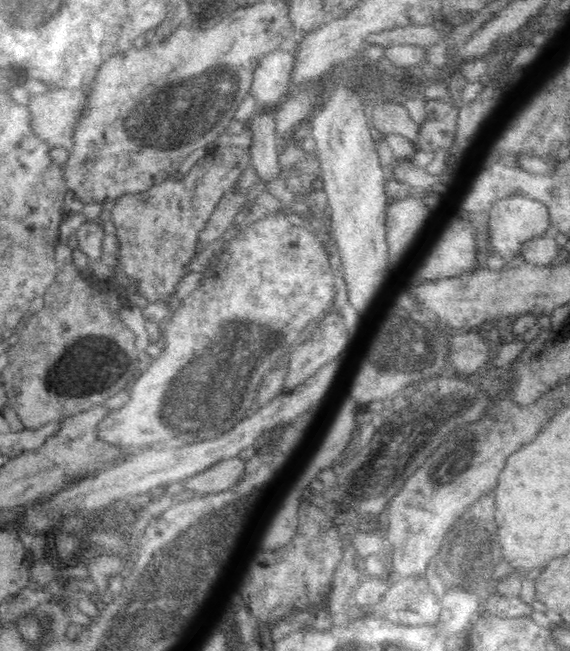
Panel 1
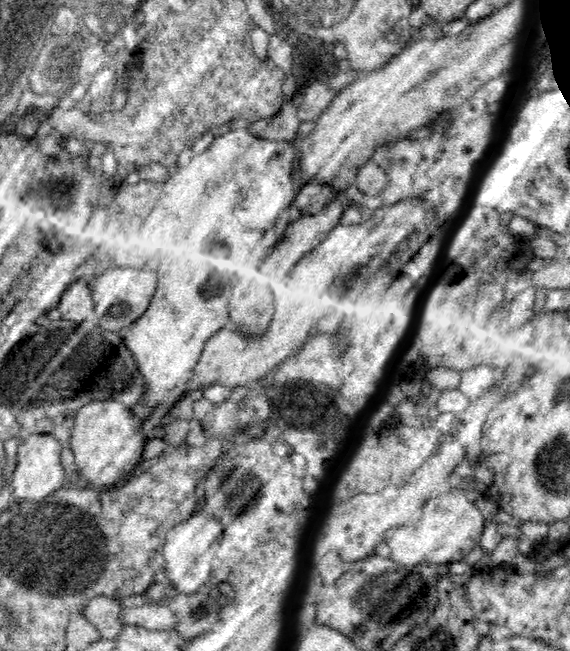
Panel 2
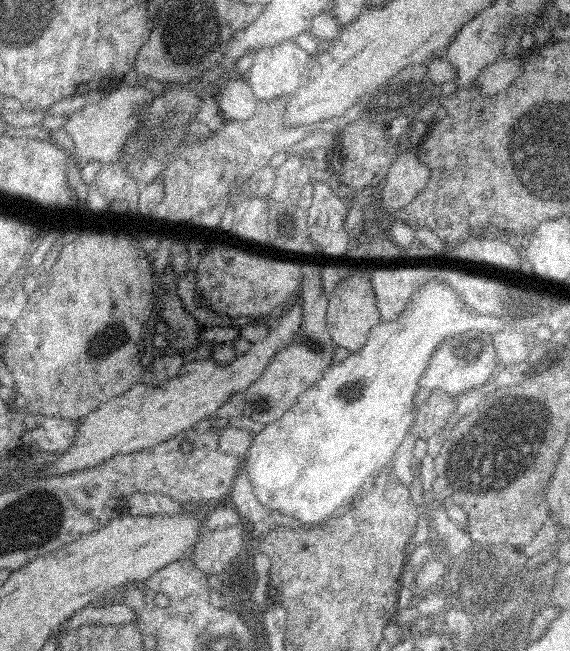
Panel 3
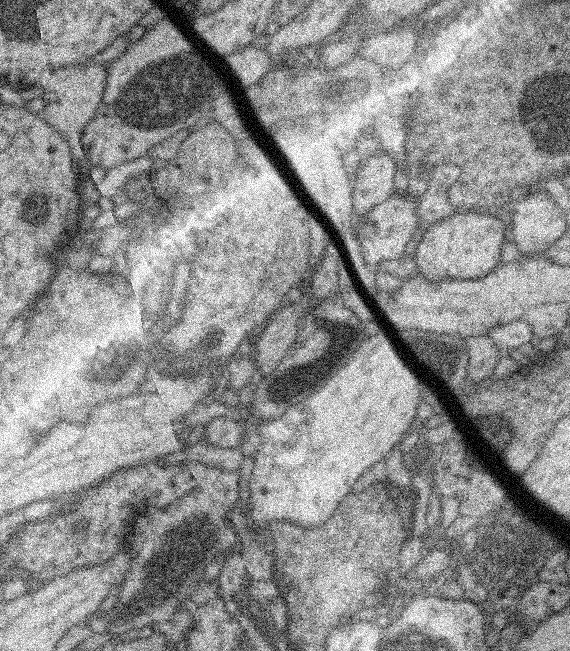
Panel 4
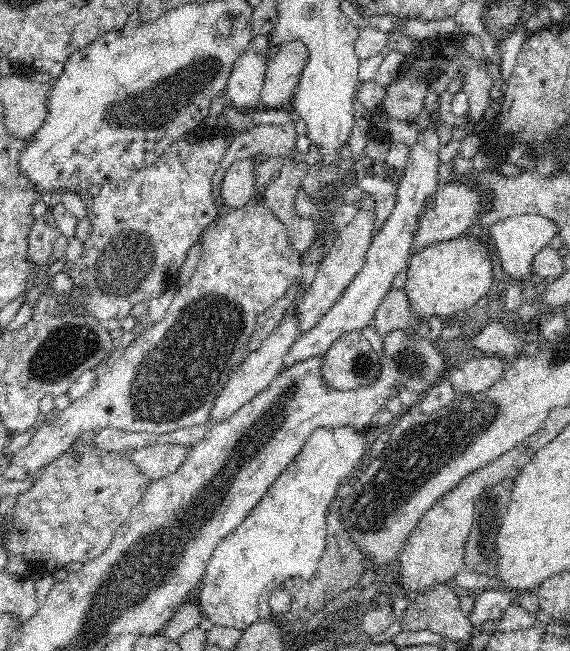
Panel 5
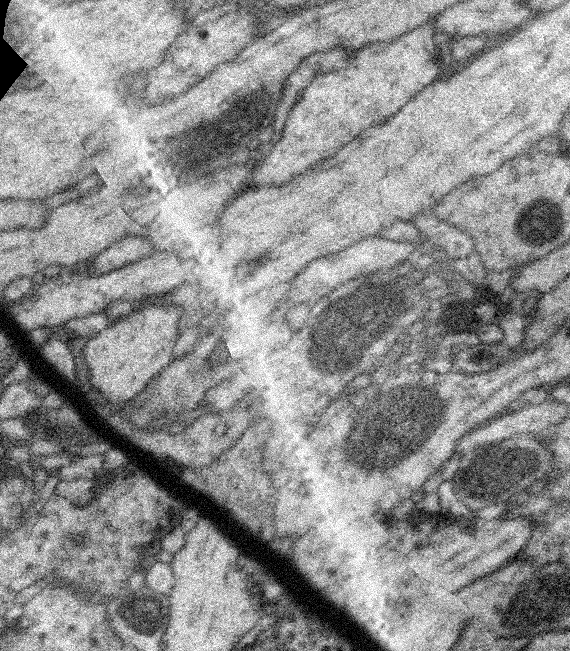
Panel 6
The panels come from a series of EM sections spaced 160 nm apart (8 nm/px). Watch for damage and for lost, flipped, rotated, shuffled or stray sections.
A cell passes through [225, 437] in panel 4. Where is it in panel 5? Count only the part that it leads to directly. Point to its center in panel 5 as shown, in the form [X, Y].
[156, 462]

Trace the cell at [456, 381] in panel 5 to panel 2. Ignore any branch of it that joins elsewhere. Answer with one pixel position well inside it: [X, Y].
[76, 305]

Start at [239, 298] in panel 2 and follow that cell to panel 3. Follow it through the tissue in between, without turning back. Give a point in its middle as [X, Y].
[352, 313]

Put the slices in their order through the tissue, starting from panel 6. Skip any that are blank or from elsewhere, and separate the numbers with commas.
6, 5, 1, 4, 3, 2

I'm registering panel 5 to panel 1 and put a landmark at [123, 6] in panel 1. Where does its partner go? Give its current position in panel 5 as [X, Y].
[113, 0]

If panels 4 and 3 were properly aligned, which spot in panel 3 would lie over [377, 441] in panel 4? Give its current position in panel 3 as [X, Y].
[361, 459]

